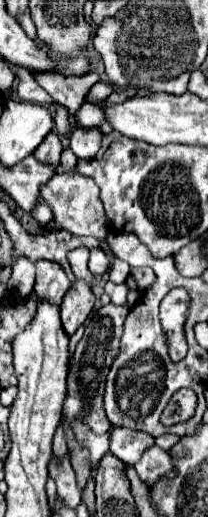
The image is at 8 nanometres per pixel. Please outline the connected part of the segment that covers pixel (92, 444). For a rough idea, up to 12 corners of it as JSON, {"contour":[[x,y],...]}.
{"contour":[[73,421],[75,441],[89,453],[93,471],[109,449],[109,435],[89,433]]}

